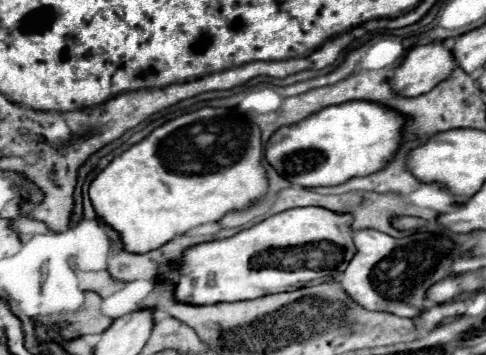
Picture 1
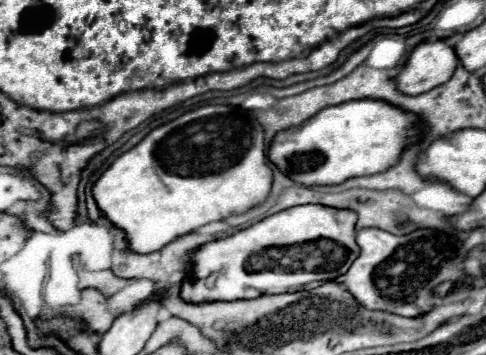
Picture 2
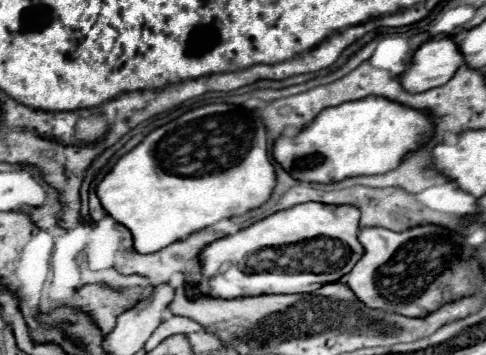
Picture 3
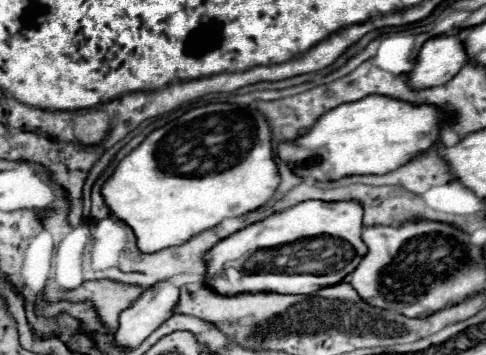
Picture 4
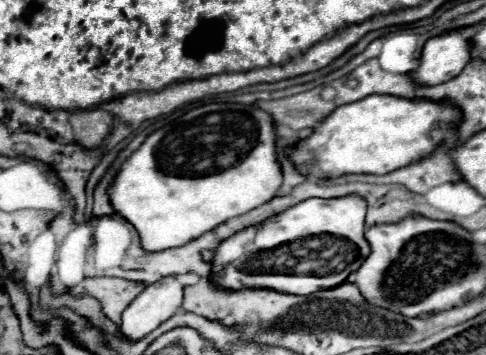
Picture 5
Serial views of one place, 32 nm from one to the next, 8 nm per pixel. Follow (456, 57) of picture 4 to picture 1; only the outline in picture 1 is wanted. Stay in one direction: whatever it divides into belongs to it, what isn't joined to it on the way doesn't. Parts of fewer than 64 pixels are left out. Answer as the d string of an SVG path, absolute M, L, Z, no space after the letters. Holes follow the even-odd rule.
M420 44L412 48L390 78L392 92L414 98L430 92L448 72L452 72L452 56L444 44Z

